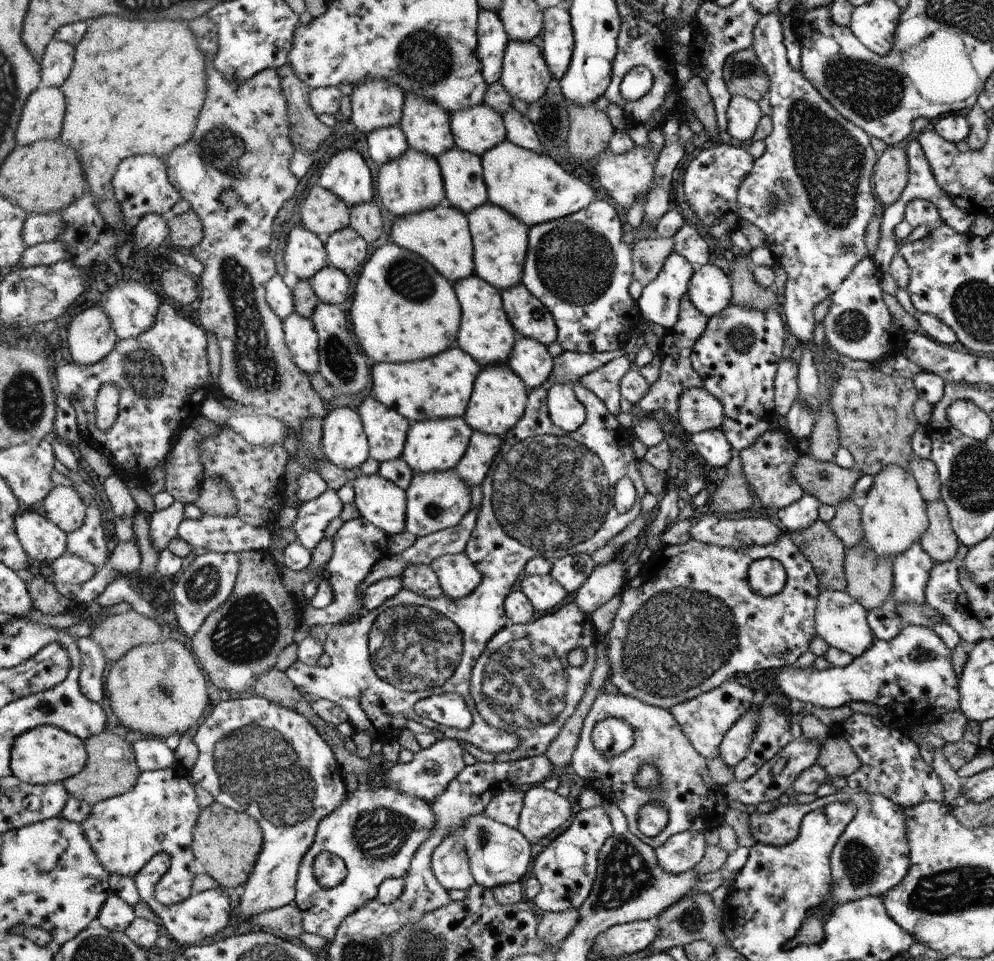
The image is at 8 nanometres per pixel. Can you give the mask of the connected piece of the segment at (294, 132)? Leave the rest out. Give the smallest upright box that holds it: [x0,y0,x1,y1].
[276,63,332,153]

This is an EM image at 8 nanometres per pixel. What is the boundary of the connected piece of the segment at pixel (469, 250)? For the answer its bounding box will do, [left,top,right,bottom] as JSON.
[389,202,475,281]

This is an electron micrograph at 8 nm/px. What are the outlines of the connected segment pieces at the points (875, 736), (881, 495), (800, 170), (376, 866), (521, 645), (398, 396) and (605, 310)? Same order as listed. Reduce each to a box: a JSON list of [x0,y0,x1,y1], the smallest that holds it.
[[841,713,944,808],[861,464,930,558],[738,11,876,415],[295,783,435,942],[461,601,596,763],[372,344,480,423],[521,199,643,351]]

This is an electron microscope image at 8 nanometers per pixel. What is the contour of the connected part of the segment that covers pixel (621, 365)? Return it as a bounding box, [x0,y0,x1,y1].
[579,357,633,418]

